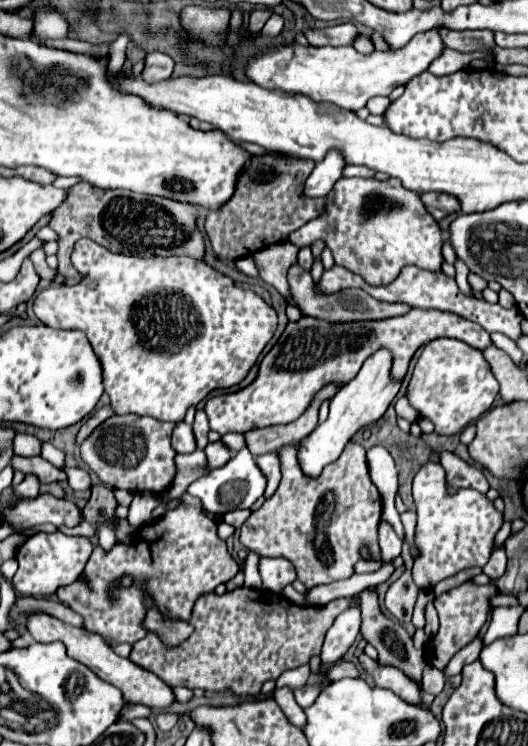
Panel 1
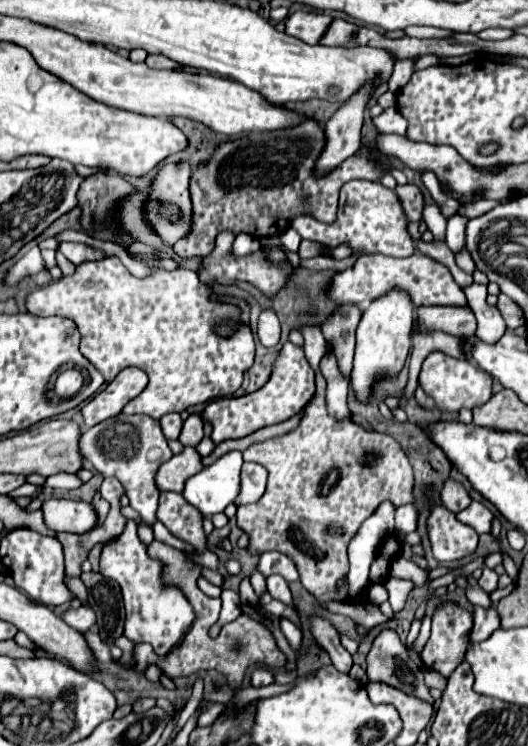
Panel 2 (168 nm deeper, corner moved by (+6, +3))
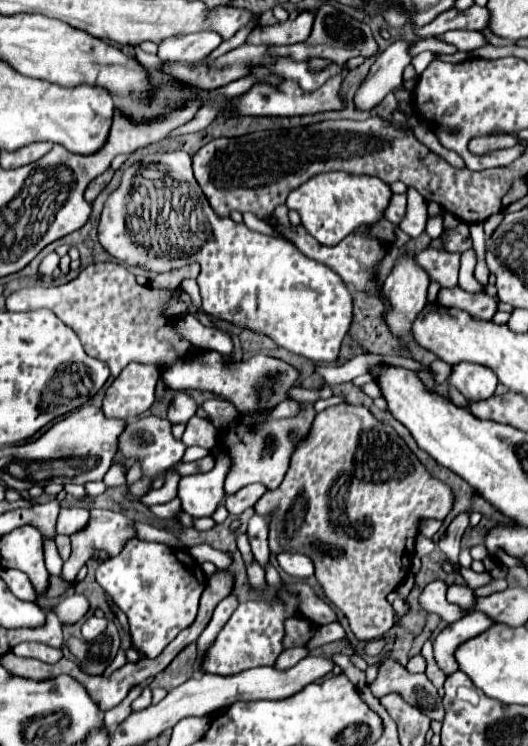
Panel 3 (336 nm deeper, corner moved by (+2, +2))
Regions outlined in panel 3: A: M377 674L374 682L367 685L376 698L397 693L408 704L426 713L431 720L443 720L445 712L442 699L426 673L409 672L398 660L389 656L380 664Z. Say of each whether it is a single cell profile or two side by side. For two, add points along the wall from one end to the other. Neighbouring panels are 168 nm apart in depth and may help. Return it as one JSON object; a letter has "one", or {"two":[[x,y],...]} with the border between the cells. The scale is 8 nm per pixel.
{"A":"one"}

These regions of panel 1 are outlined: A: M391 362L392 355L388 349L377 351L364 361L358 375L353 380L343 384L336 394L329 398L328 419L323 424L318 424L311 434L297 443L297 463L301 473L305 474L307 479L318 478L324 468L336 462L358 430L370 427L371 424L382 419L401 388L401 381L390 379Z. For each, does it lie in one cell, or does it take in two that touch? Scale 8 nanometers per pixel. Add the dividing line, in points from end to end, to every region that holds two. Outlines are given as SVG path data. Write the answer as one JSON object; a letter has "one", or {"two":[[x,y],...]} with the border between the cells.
{"A":"one"}

